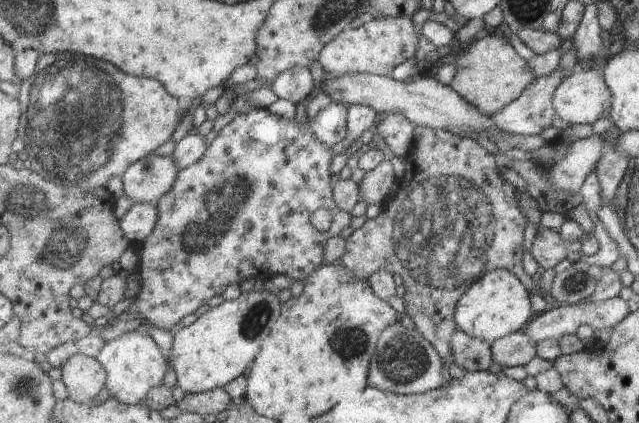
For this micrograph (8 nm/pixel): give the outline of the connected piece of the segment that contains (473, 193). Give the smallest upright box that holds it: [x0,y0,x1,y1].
[343,127,537,363]

